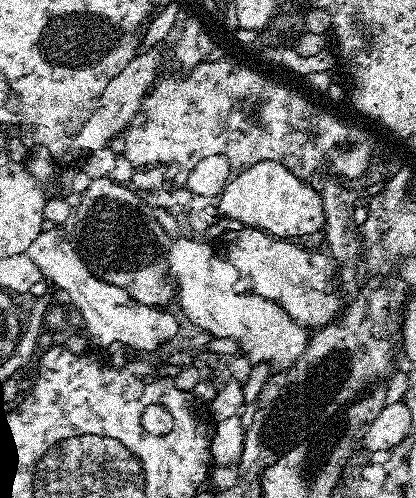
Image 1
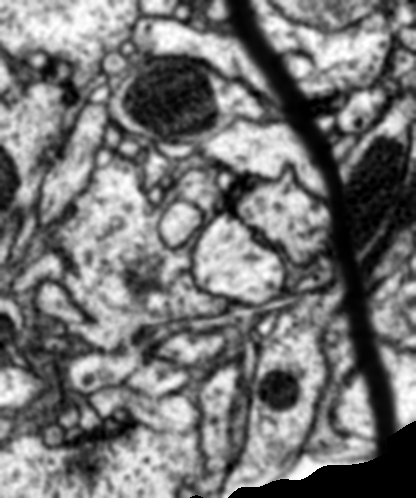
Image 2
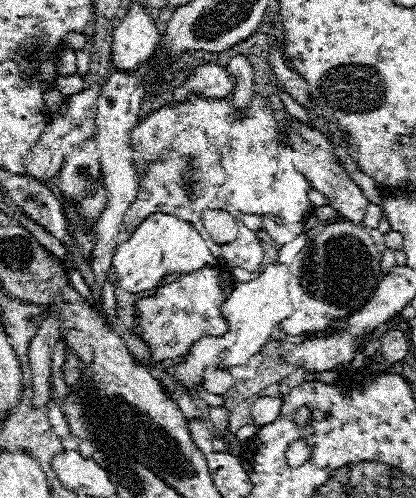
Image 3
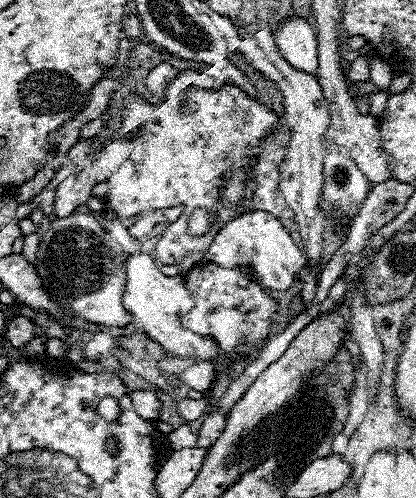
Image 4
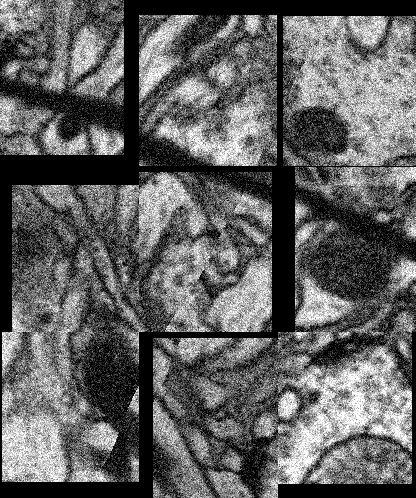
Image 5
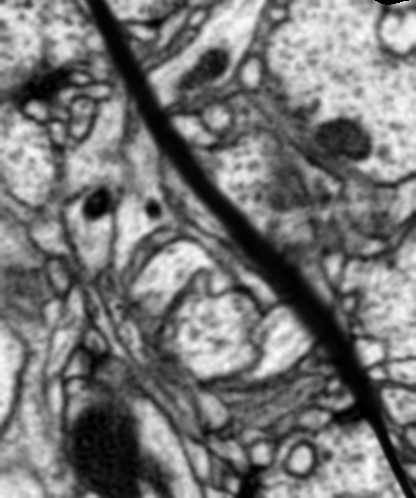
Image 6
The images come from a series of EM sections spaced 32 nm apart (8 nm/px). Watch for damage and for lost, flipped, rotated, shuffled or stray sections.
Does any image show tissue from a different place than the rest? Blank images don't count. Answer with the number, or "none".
none

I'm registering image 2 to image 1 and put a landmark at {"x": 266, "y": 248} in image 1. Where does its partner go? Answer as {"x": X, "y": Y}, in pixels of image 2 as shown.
{"x": 266, "y": 218}

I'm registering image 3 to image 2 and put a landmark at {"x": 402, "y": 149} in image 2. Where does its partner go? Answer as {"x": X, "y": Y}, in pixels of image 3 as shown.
{"x": 177, "y": 487}

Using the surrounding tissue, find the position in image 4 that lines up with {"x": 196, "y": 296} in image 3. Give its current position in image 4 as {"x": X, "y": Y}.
{"x": 221, "y": 293}

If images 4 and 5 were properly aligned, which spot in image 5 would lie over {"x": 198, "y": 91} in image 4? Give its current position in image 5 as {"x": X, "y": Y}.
{"x": 205, "y": 116}

